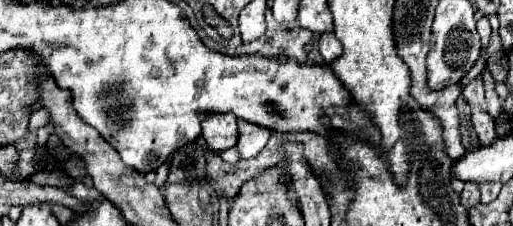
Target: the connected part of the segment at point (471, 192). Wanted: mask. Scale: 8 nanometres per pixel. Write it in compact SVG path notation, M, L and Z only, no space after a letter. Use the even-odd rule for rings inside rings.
M466 182L464 184L464 190L460 194L462 198L462 206L464 208L472 208L480 202L480 190L478 190L478 184L472 184L472 182Z

